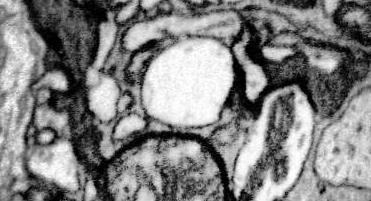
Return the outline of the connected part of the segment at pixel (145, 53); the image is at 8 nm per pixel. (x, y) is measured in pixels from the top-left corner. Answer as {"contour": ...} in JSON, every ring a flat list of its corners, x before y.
{"contour":[[151,44,151,46,145,46,145,48,141,48,141,50,137,50,133,56,131,56,131,60,129,60,129,64,127,64,127,82,135,82,135,80,139,80,139,76,141,76,141,70,145,68,145,64,151,60,151,56,157,52,157,44]]}

